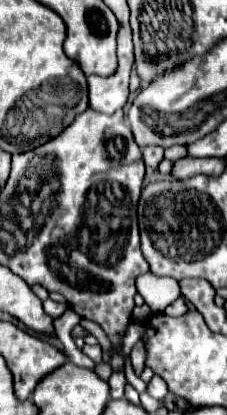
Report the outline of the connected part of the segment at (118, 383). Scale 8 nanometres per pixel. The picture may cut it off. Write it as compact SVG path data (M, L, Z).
M123 371L113 373L108 381L110 385L110 397L112 399L123 398L126 383L127 380Z

